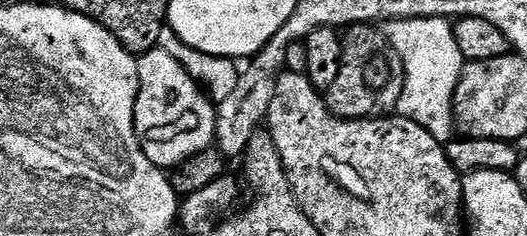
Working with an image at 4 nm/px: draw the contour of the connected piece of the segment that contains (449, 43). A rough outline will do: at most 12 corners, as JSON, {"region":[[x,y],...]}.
{"region":[[453,23],[382,29],[404,64],[395,109],[441,144],[456,132],[466,65]]}

